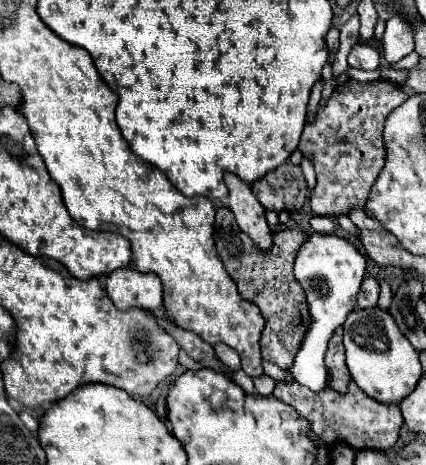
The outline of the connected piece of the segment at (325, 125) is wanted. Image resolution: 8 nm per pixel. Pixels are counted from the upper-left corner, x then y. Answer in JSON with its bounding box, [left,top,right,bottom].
[298,80,408,216]

